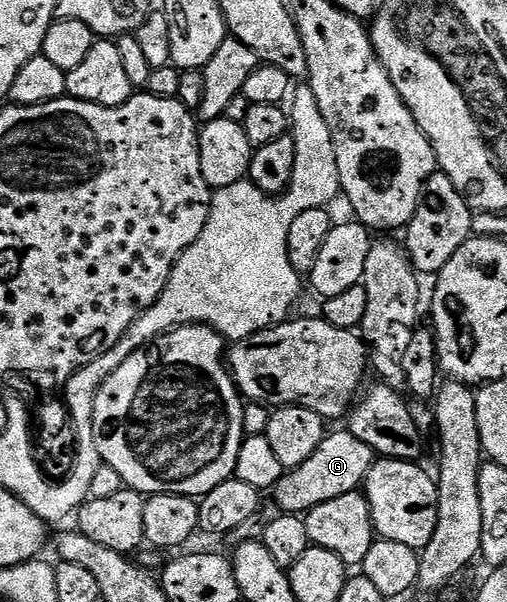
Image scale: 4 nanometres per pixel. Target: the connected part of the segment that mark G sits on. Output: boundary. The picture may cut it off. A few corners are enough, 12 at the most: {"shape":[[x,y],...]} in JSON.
{"shape":[[347,431],[271,490],[281,513],[304,515],[358,492],[375,454]]}

